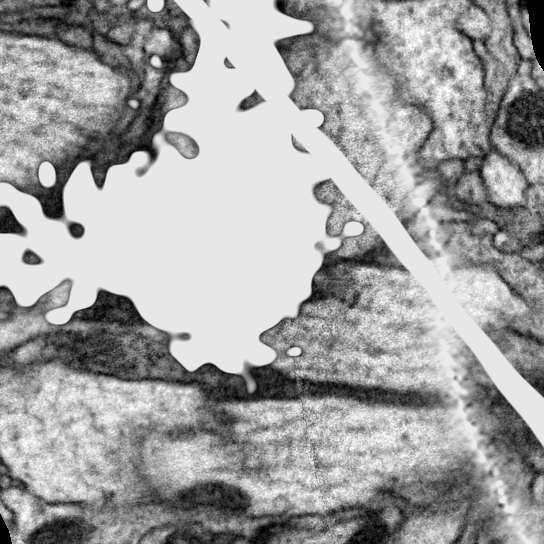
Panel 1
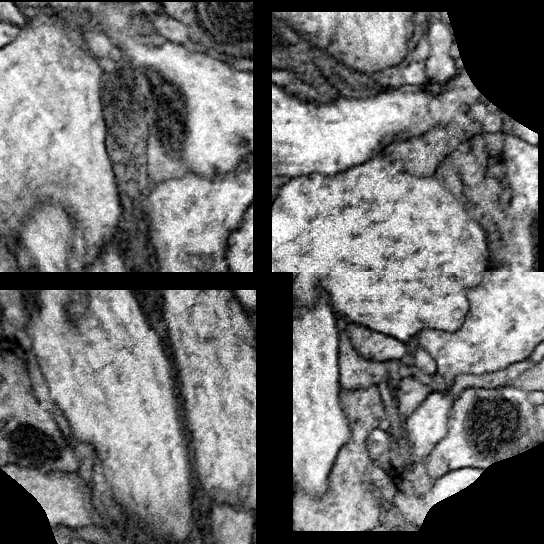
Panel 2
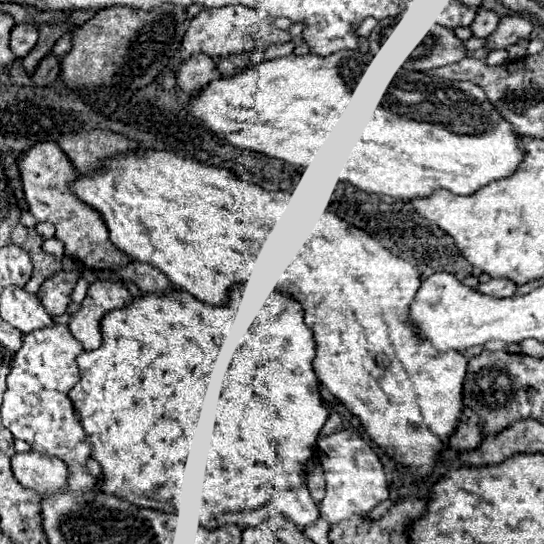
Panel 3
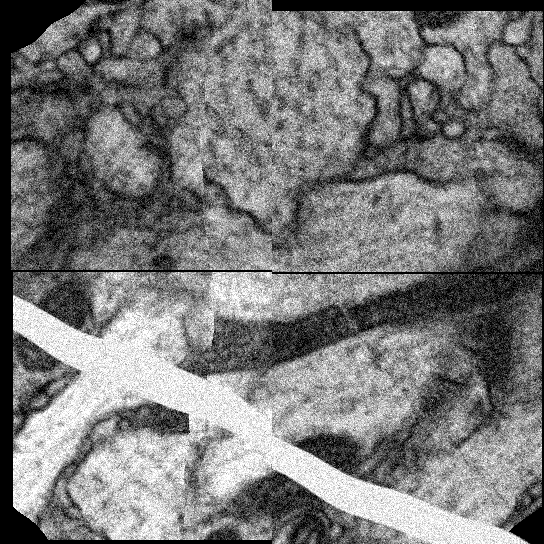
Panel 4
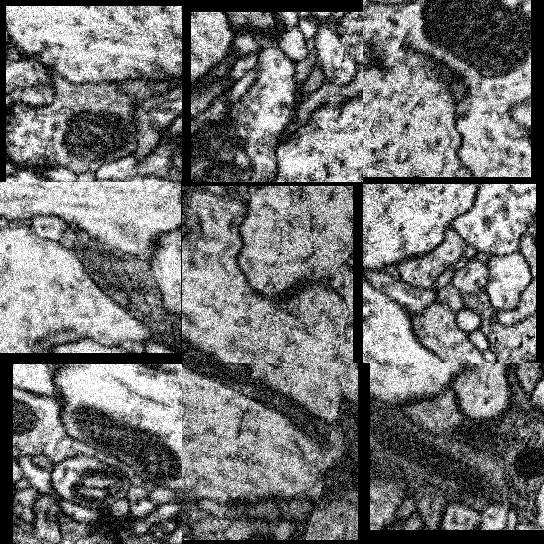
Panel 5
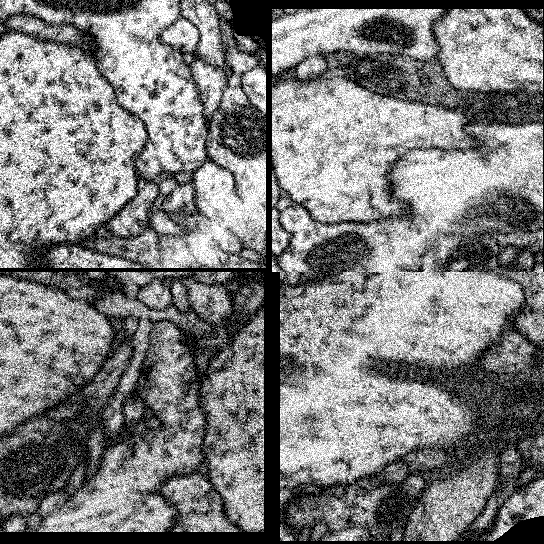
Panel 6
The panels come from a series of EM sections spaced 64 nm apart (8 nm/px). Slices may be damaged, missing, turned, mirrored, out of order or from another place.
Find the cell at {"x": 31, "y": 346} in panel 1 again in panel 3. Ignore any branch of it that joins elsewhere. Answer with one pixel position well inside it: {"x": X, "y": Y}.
{"x": 499, "y": 288}

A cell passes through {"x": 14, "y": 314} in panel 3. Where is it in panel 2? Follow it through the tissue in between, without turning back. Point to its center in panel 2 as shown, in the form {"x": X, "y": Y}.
{"x": 426, "y": 425}

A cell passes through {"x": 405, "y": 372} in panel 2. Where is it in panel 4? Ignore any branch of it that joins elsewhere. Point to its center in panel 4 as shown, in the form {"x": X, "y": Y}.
{"x": 511, "y": 111}

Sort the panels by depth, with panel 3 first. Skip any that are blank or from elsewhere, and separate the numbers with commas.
3, 4, 5, 6, 1, 2

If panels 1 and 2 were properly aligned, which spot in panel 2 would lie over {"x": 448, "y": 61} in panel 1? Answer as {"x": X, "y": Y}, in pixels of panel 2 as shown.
{"x": 521, "y": 322}

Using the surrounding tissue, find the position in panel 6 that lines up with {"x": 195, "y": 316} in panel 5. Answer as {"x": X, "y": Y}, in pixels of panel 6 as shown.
{"x": 491, "y": 63}

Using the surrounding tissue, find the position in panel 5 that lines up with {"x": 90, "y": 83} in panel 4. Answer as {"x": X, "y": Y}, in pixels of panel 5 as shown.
{"x": 297, "y": 27}

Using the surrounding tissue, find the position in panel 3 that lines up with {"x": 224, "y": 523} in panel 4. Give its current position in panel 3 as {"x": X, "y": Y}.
{"x": 502, "y": 114}

